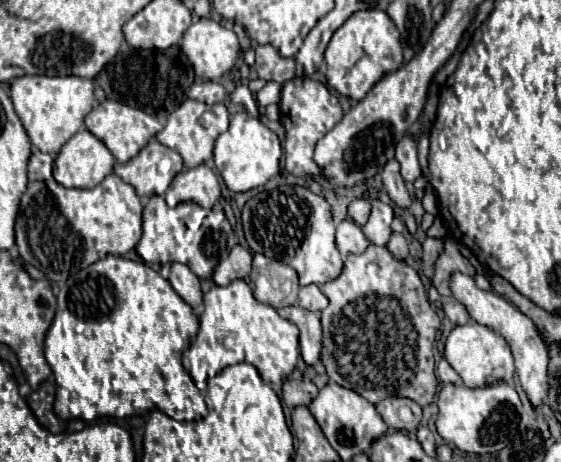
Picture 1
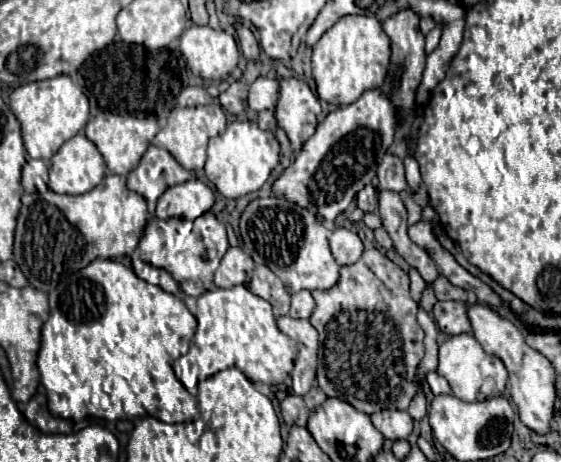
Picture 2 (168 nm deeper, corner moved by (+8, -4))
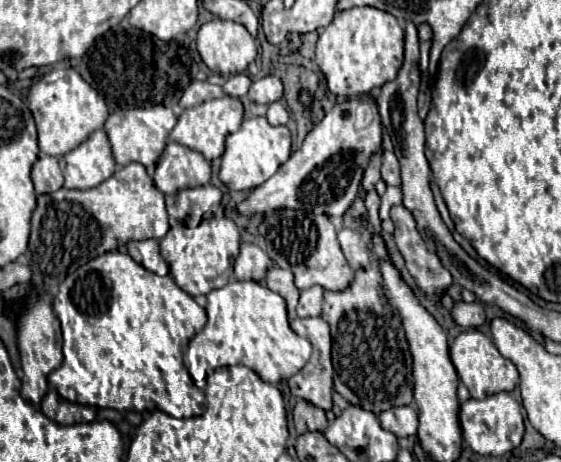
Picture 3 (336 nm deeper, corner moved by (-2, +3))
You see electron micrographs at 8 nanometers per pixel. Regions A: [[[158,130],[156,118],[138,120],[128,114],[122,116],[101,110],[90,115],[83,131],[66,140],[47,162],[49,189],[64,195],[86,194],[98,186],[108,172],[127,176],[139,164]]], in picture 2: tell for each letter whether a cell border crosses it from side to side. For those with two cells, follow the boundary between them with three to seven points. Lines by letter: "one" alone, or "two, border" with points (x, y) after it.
A: two, border (82, 131), (95, 145), (108, 171)

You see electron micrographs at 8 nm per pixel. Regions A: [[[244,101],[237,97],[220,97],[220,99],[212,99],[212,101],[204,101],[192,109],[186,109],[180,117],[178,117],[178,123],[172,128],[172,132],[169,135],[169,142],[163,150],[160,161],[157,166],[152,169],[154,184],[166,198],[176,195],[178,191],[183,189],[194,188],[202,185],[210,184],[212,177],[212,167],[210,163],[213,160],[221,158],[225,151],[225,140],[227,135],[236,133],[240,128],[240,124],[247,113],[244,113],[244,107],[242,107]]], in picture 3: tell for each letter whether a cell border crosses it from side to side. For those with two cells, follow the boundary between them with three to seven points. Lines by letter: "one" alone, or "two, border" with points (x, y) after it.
A: two, border (169, 141), (173, 140), (197, 150), (210, 162)

